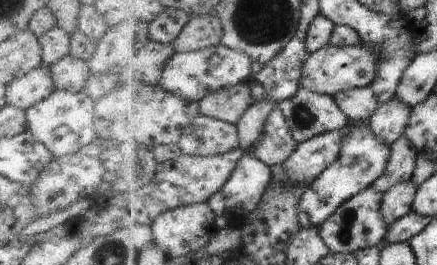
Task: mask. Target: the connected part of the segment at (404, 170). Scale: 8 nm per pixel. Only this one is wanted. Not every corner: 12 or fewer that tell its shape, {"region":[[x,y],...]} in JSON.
{"region":[[406,136],[391,146],[390,167],[374,184],[384,194],[412,181],[420,152]]}

